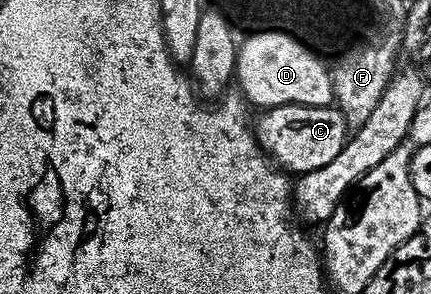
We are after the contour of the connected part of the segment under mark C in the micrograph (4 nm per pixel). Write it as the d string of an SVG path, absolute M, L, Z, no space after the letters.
M290 103L264 110L260 115L263 116L253 123L256 143L284 172L295 171L296 176L321 169L321 165L329 165L329 161L341 153L349 138L345 117L335 105L310 107Z

